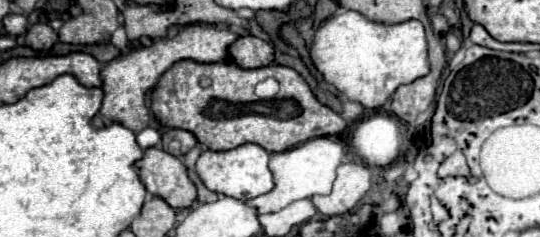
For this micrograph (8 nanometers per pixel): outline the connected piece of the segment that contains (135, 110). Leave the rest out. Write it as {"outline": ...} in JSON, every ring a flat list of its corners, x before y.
{"outline":[[187,25,183,31,179,31,175,37,165,37,159,39,147,47,131,47,127,53,119,53,113,61,109,61,101,69,103,77,103,107,101,113,115,123,121,123,129,127,131,131,139,133,141,129,151,125,151,115,145,102,145,96,148,94,157,79,177,61,183,59,193,59,199,63,217,63,227,59,227,47,237,39,235,33,229,29,217,29,215,25]]}

